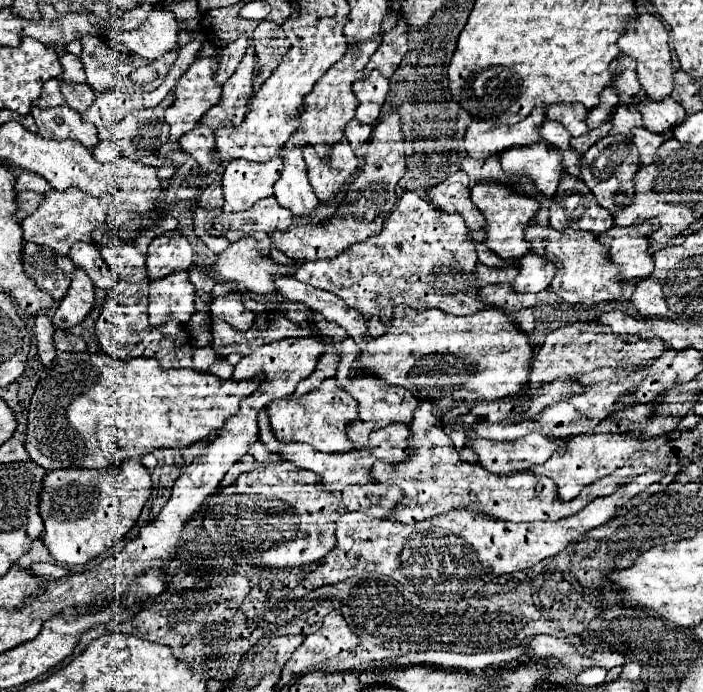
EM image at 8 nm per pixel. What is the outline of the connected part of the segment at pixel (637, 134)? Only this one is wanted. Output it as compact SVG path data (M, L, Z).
M636 127L632 129L632 143L640 151L640 163L650 165L656 159L656 149L664 143L664 137L648 131L646 127Z

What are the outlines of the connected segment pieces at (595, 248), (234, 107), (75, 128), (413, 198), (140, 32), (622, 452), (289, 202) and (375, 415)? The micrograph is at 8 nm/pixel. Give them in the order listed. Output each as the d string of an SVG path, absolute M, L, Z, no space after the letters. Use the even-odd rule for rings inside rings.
M530 223L524 231L526 239L532 243L532 253L552 261L556 265L556 275L550 283L550 289L568 303L584 303L594 305L600 301L612 301L622 297L620 289L620 277L618 269L614 265L608 265L608 249L596 241L596 235L590 231L574 231L564 229L556 231L550 225L542 227L536 223Z
M236 69L234 75L224 83L220 105L214 105L202 117L202 123L210 125L212 129L226 125L238 125L244 119L248 109L248 101L254 95L254 69Z
M68 105L60 107L32 107L32 117L38 125L38 135L46 139L74 139L92 149L98 143L98 131L94 125L82 121L80 113Z
M406 191L394 211L388 217L388 229L384 227L378 235L368 237L362 243L354 243L338 257L328 261L300 261L296 267L296 279L308 283L316 289L330 291L346 301L348 307L358 309L362 315L372 317L378 315L384 319L384 307L396 307L400 303L414 309L442 309L454 315L466 315L482 309L482 303L474 301L476 295L476 249L472 239L468 239L468 227L458 213L446 213L436 209L436 205L424 201L418 193Z
M156 7L154 11L150 11L148 21L144 21L144 25L136 27L134 31L116 33L116 39L124 43L130 51L146 59L156 59L162 53L178 47L176 33L178 23L174 19L174 13L164 7Z
M584 433L584 435L580 435L580 439L576 437L576 441L574 441L574 437L566 437L564 443L566 443L564 451L556 451L544 465L534 465L532 469L528 469L528 473L550 477L558 485L560 501L570 501L580 493L580 489L584 485L594 483L596 479L610 475L618 467L622 467L632 453L636 453L640 449L654 451L658 445L664 443L664 437L642 437L642 435L622 437L622 435L610 435L610 433L604 433L604 435Z
M280 147L278 157L284 163L280 179L274 183L274 195L282 207L288 207L294 215L310 215L318 205L308 179L308 167L298 147Z
M342 349L340 353L340 365L336 371L336 381L342 389L346 389L356 401L358 401L358 419L350 423L350 427L346 429L348 437L354 441L354 445L364 445L368 441L368 433L382 429L386 425L392 423L412 423L412 413L418 407L418 399L404 387L396 387L396 385L388 385L382 377L374 377L370 373L358 373L354 377L350 377L352 373L352 365L358 359L358 355L354 355L350 349Z

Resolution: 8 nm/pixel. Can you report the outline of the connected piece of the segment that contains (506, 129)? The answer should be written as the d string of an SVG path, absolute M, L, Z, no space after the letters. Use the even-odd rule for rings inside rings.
M534 109L526 119L516 125L496 125L490 121L472 121L466 135L466 155L474 159L498 155L510 145L532 145L540 141L540 123L546 109Z

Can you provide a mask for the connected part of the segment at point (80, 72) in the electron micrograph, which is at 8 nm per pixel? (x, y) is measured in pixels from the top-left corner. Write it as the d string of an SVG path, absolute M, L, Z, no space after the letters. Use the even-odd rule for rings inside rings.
M66 53L60 61L62 61L62 67L64 67L62 79L74 81L74 83L86 83L86 77L84 77L84 65L82 65L80 57L76 57L76 55L72 55L72 53Z

